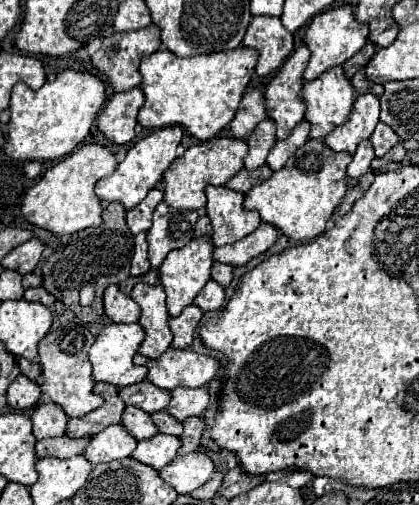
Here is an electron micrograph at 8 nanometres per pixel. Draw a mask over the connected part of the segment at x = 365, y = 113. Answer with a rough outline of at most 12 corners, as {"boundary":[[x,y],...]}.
{"boundary":[[379,98],[355,100],[349,122],[325,138],[333,152],[353,154],[379,122]]}

